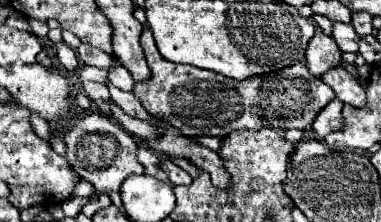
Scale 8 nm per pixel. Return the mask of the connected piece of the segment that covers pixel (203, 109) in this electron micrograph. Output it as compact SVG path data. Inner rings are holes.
M147 27L143 29L143 35L141 35L141 47L145 51L147 65L151 67L151 77L147 81L135 83L133 95L139 97L139 101L147 109L147 113L153 113L155 117L163 117L173 127L177 127L179 131L183 131L191 137L201 137L201 135L225 137L233 131L243 131L243 129L259 131L263 127L269 127L269 129L303 129L305 131L313 125L319 111L335 97L331 87L327 87L319 77L309 73L305 61L291 65L289 75L267 73L267 75L255 75L255 77L249 77L243 81L235 81L235 79L229 79L229 77L219 75L215 71L199 69L193 65L175 65L171 61L165 61L155 47L151 29L147 29Z

